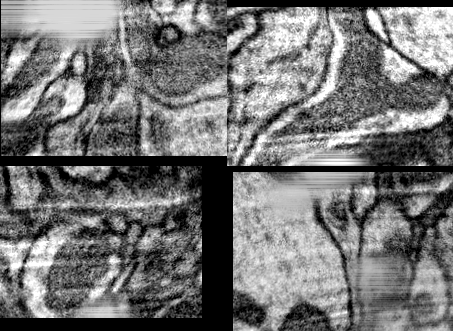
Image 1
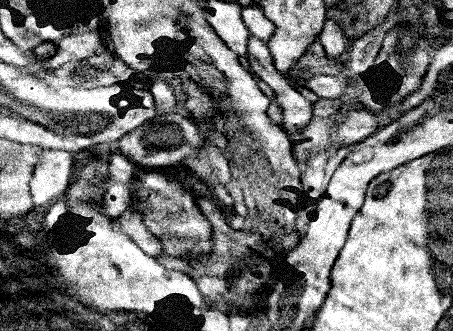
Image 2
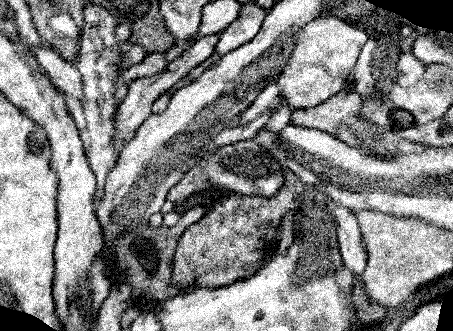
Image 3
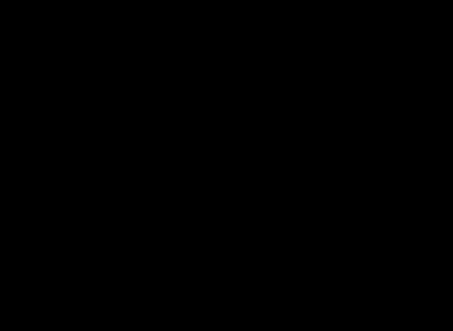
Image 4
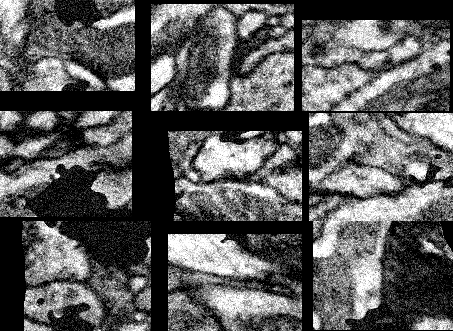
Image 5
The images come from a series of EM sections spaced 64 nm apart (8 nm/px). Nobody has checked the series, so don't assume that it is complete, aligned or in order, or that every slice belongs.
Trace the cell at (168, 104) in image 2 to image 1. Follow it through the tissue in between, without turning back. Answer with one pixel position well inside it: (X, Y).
(78, 62)

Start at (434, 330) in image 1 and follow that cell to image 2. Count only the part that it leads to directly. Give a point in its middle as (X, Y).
(213, 324)

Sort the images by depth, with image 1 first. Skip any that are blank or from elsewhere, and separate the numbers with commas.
1, 5, 3, 2

